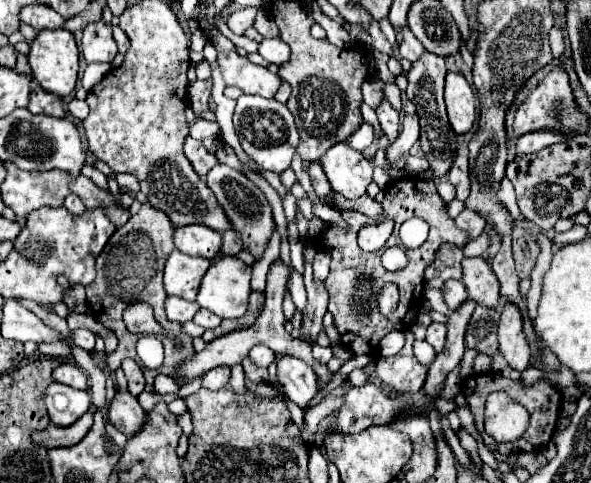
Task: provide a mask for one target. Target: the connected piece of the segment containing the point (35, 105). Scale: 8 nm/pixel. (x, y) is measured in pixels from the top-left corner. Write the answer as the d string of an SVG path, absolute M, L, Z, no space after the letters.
M33 80L31 84L35 90L31 92L31 102L29 102L29 110L33 114L49 114L55 118L63 118L65 110L63 110L63 100L57 94L49 94L45 90L41 90L41 86Z

